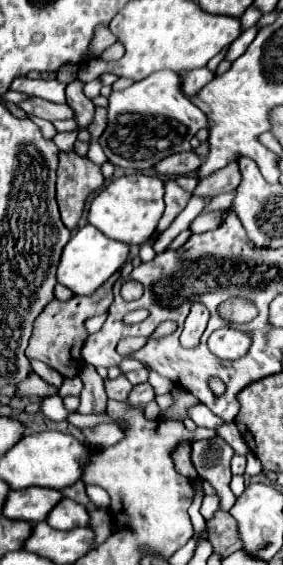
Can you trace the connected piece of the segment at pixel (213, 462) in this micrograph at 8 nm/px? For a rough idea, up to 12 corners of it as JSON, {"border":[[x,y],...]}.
{"border":[[219,437],[193,443],[199,477],[215,487],[223,511],[235,503],[229,461]]}

